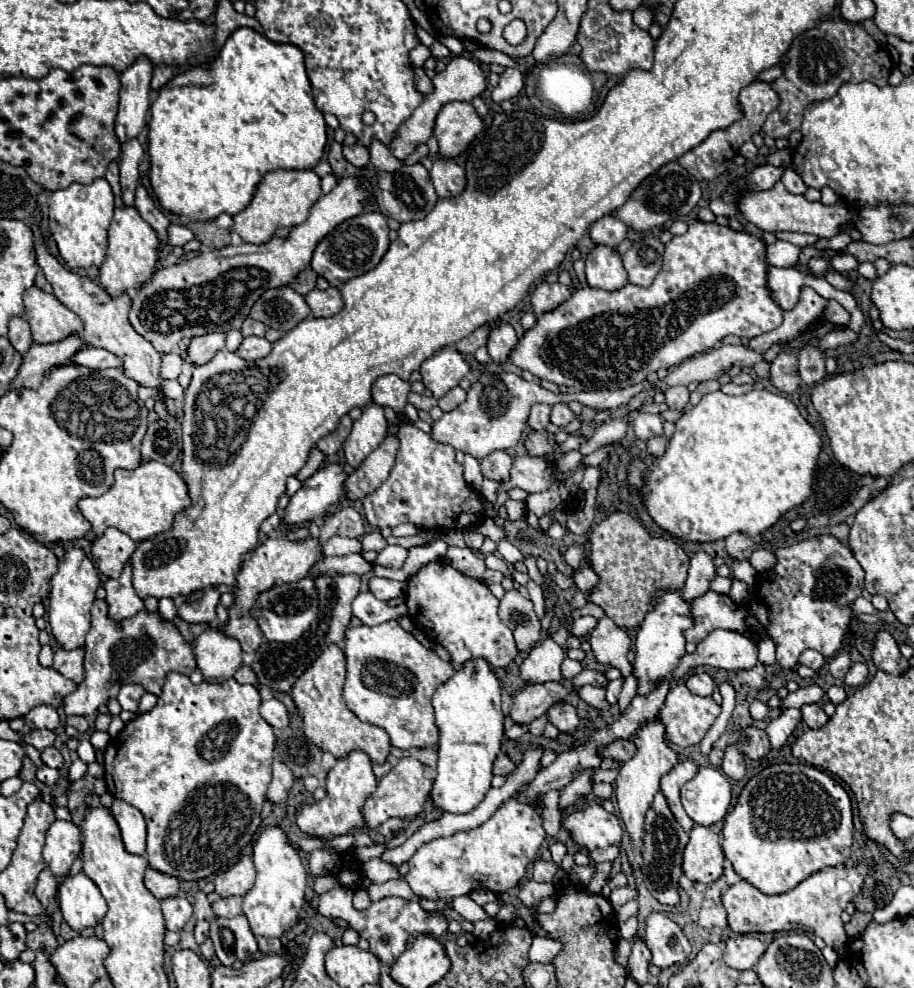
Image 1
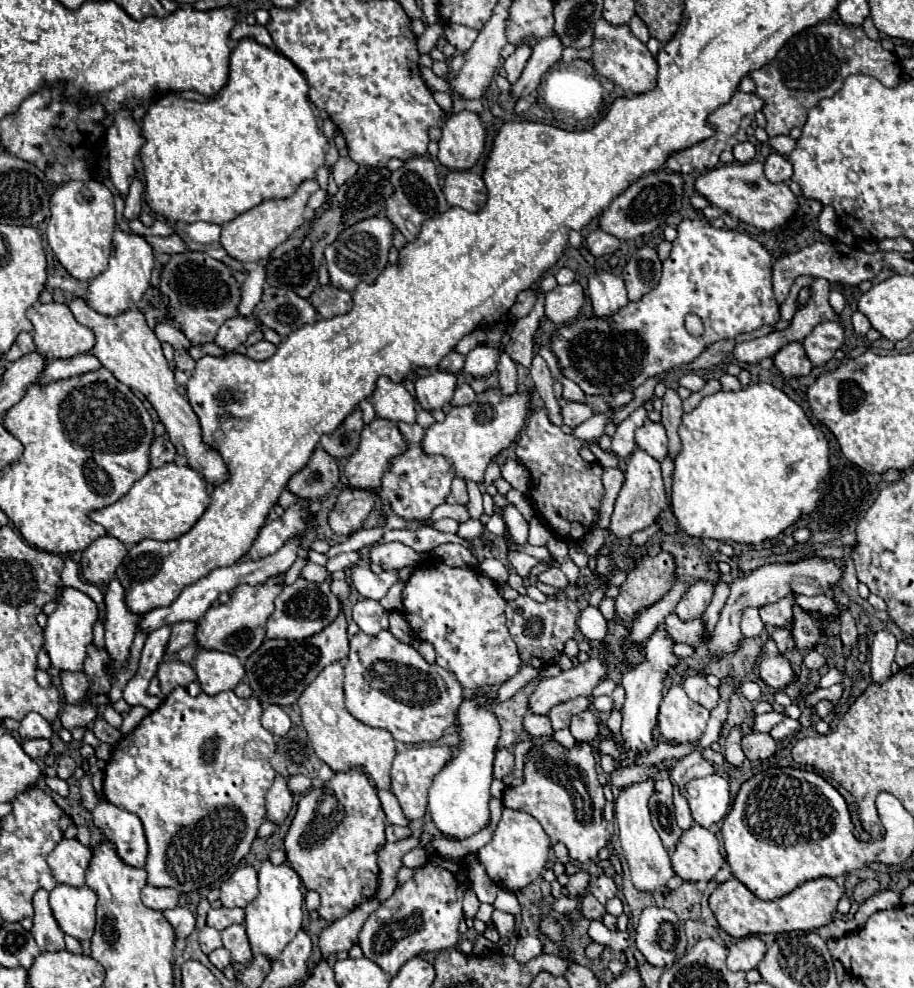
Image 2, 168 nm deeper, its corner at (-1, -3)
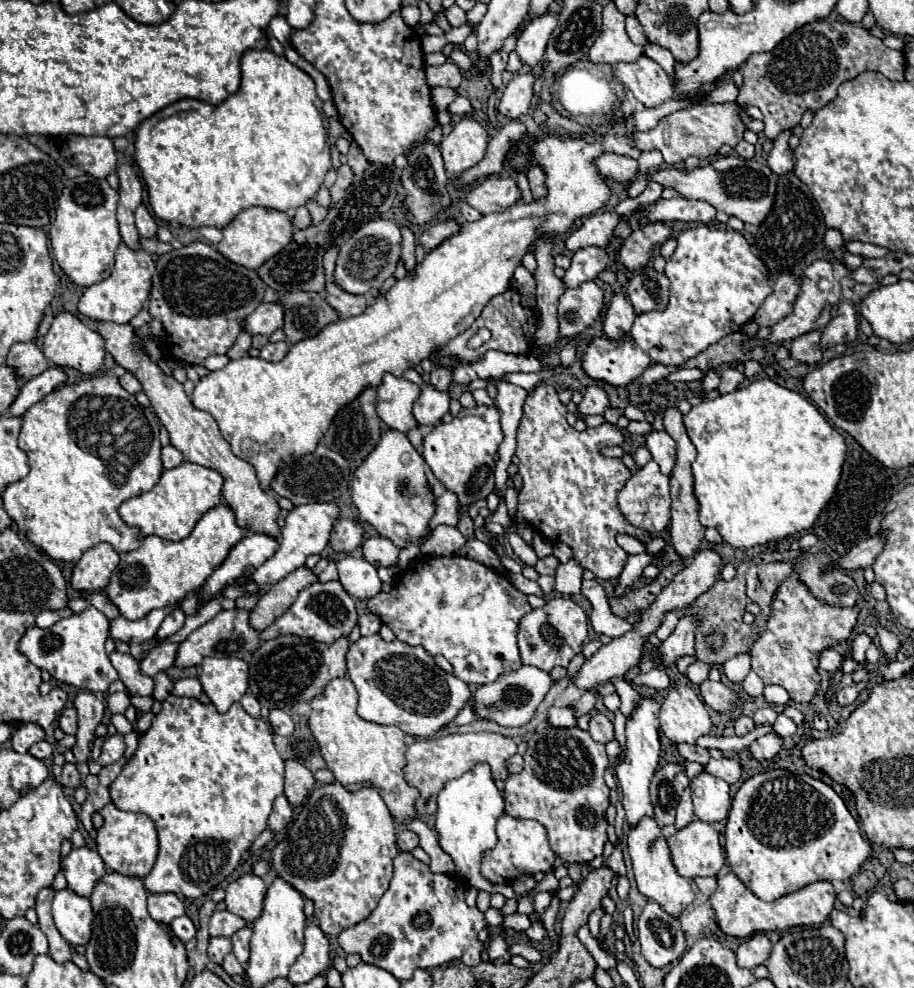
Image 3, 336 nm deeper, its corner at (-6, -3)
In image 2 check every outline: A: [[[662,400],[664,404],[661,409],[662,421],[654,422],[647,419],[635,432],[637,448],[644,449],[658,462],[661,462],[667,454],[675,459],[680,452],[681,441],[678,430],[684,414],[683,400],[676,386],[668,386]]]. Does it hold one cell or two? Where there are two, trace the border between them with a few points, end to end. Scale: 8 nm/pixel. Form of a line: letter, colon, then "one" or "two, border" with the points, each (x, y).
A: two, border (661, 422), (668, 441), (668, 453)

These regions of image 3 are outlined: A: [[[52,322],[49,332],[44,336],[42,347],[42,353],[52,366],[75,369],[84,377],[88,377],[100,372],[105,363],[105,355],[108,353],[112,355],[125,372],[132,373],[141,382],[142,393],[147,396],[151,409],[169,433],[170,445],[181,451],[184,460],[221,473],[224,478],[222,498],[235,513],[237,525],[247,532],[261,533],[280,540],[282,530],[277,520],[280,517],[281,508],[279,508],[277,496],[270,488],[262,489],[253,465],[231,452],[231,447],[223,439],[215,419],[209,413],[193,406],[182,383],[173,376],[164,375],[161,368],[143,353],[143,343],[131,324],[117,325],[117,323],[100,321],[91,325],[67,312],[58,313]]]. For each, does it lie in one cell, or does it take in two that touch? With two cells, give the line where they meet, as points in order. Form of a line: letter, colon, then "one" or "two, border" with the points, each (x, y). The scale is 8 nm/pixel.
A: two, border (95, 325), (96, 331), (104, 341), (104, 348), (107, 353)

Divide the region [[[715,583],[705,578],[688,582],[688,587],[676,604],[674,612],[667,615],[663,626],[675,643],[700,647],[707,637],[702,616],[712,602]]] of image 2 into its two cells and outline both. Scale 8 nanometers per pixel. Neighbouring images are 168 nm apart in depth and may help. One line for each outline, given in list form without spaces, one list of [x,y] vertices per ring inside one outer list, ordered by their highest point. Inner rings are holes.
[[[699,578],[688,582],[688,587],[676,604],[674,612],[681,621],[690,621],[703,616],[704,611],[712,602],[715,583],[705,578]]]
[[[670,613],[666,616],[663,626],[675,643],[685,643],[691,647],[700,647],[708,635],[702,616],[681,621],[676,613]]]

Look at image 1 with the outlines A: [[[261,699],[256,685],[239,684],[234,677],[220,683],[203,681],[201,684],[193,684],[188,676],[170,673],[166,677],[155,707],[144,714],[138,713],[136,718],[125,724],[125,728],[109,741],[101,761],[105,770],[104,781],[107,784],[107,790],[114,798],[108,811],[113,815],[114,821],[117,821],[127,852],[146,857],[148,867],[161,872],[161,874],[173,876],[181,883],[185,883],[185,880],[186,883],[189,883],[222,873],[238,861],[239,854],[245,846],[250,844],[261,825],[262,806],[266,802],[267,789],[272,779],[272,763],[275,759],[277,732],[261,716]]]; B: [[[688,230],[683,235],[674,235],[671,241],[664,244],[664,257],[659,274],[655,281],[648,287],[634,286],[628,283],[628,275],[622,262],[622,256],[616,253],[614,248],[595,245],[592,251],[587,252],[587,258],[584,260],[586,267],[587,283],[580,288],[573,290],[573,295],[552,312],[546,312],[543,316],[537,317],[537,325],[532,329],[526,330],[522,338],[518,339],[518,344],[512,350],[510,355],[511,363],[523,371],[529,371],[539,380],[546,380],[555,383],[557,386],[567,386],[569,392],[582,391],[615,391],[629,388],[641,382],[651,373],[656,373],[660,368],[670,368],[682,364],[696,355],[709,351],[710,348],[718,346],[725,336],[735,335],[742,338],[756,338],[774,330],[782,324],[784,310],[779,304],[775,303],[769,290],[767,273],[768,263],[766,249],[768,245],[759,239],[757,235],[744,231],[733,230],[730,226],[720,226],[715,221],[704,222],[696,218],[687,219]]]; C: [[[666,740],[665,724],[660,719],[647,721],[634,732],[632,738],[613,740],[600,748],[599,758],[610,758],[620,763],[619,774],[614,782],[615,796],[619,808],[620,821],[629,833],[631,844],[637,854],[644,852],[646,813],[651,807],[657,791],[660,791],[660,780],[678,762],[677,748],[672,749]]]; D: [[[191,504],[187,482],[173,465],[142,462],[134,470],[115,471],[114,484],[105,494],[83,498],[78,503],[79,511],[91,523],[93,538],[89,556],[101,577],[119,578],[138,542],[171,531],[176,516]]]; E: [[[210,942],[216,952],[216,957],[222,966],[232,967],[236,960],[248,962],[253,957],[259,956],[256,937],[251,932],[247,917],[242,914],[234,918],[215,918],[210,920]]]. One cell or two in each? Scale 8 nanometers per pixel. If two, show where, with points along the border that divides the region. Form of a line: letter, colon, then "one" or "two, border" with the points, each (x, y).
A: two, border (114, 798), (126, 801), (142, 815), (145, 823), (146, 856)
B: two, border (628, 283), (612, 291), (586, 285)
C: two, border (632, 738), (635, 746), (634, 754), (620, 763)
D: two, border (93, 536), (98, 535), (107, 527), (113, 526), (124, 531), (137, 543)
E: one

